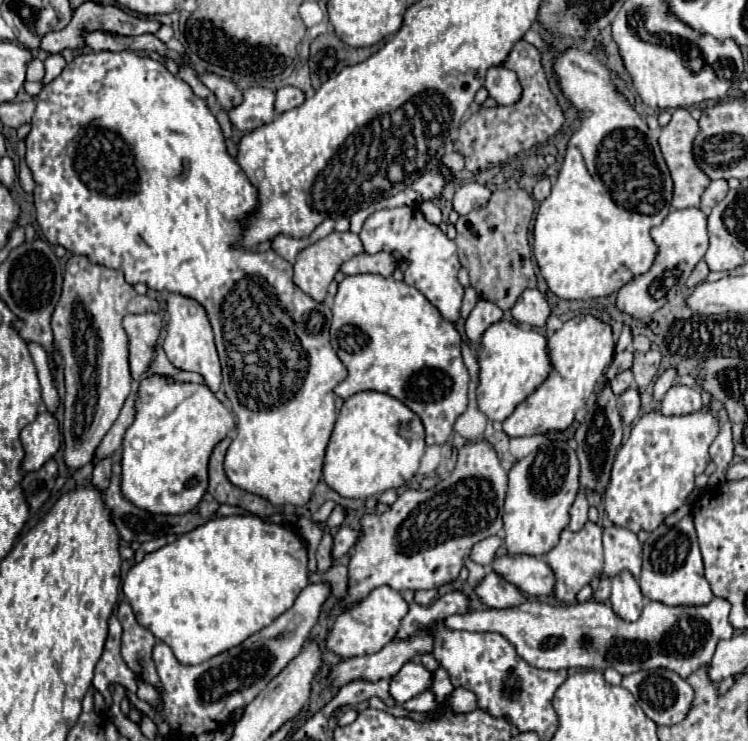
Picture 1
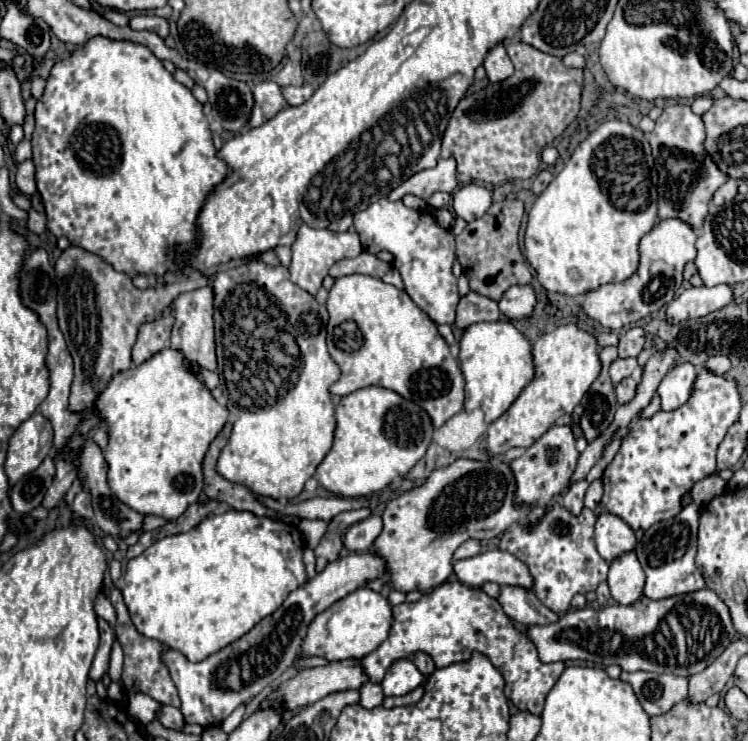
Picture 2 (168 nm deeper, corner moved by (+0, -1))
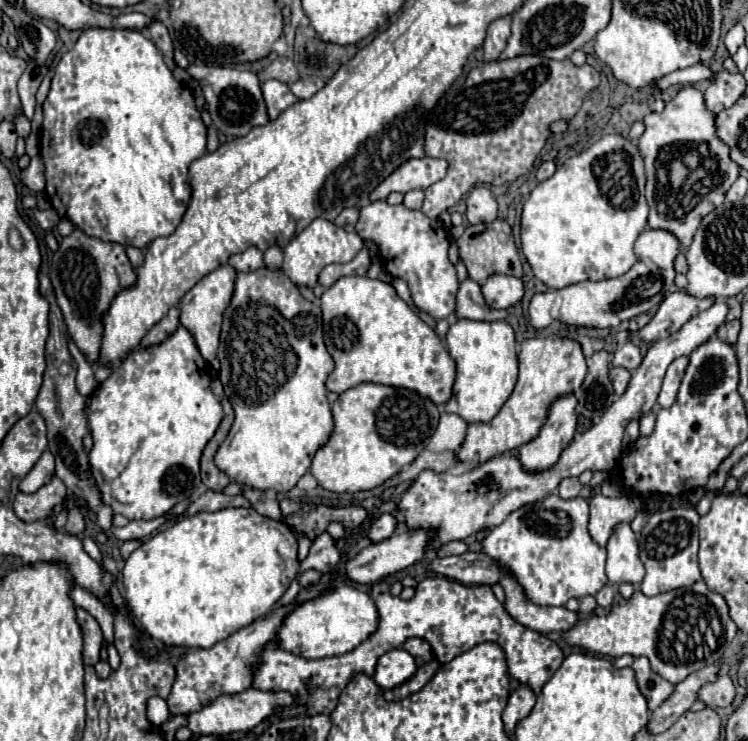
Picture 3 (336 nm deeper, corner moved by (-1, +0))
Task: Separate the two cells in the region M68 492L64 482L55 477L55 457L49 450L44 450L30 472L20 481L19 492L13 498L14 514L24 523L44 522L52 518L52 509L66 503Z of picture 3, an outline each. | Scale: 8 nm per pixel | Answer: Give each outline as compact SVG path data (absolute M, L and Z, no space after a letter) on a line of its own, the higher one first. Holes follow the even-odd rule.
M44 450L39 461L36 461L30 472L20 481L19 491L34 493L47 485L55 477L55 457L49 450Z
M54 477L34 493L19 491L13 498L14 514L24 523L44 522L52 518L54 507L66 503L67 495L64 482L59 477Z

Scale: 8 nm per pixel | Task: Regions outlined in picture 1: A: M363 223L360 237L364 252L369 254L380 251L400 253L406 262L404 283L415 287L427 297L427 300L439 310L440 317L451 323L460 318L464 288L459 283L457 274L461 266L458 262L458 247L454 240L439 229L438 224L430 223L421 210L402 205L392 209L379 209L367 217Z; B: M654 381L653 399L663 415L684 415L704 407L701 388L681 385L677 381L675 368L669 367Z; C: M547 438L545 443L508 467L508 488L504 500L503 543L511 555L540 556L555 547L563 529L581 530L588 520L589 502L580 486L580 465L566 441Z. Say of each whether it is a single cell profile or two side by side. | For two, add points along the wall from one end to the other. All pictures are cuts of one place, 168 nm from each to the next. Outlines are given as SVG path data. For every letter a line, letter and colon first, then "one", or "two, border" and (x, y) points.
A: one
B: two, border (676, 381), (668, 387), (658, 406)
C: two, border (581, 487), (577, 491), (567, 513), (568, 527)

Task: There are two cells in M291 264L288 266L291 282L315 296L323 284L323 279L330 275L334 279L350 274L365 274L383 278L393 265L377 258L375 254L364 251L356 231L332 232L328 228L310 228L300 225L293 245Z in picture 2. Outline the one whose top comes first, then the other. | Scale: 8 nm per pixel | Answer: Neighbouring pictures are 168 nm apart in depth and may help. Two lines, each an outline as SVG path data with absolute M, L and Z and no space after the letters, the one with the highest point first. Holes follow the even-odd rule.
M300 225L299 231L293 245L291 264L288 266L291 282L296 286L306 290L307 293L315 296L323 284L323 279L328 276L330 268L339 260L355 258L364 248L356 231L332 232L328 228L310 228L306 225Z
M364 251L355 258L335 262L333 267L330 268L328 275L334 279L338 279L343 276L349 276L350 274L365 274L382 279L385 273L392 269L392 267L393 265L380 260L375 254Z

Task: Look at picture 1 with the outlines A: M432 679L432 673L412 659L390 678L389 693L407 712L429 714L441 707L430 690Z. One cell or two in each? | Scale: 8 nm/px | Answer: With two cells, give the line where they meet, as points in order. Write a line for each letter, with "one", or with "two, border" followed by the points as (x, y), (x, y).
A: two, border (429, 690), (419, 692), (400, 704)

